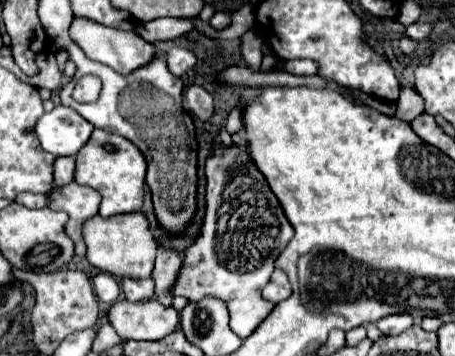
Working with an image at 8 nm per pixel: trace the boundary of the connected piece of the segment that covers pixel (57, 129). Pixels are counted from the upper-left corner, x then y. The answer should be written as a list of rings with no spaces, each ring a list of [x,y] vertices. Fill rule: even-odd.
[[[57,105],[53,111],[39,117],[35,125],[35,133],[41,141],[41,147],[55,157],[75,155],[89,139],[95,127],[79,117],[75,109]]]

